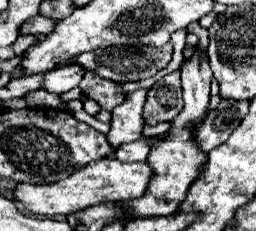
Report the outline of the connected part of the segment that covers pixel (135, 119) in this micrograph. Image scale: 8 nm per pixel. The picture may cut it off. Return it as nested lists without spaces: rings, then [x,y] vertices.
[[[140,88],[130,94],[126,94],[124,102],[118,104],[112,110],[112,122],[110,122],[110,132],[108,132],[108,142],[112,142],[114,148],[118,148],[124,142],[132,142],[142,138],[142,106],[148,90]]]

